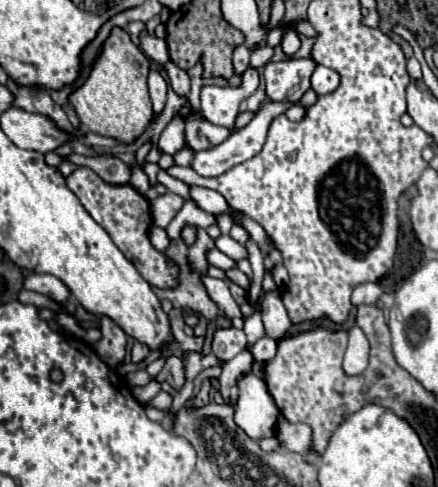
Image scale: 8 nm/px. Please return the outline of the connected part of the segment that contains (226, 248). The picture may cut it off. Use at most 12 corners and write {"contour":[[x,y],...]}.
{"contour":[[230,235],[216,239],[224,255],[234,261],[248,259],[248,251],[242,243]]}

